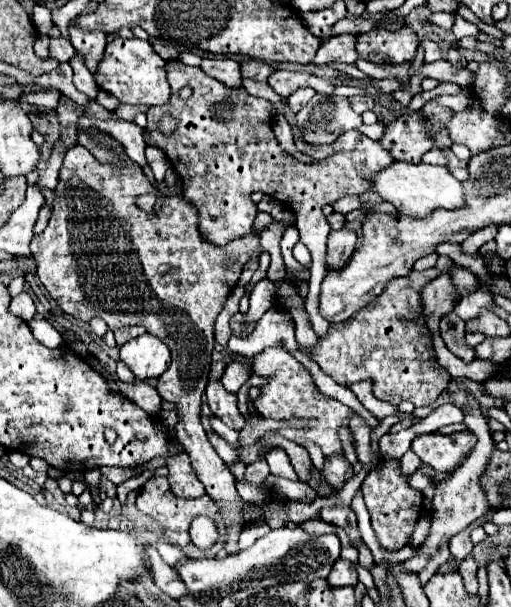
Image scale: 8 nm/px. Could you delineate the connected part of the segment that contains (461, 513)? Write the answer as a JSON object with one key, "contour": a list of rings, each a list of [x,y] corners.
{"contour":[[[466,391],[464,423],[466,423],[466,427],[478,437],[478,443],[476,443],[476,447],[472,449],[470,457],[452,473],[452,477],[446,479],[444,483],[436,485],[436,489],[434,489],[434,499],[432,499],[434,509],[432,509],[432,513],[430,513],[430,535],[428,535],[426,541],[418,547],[418,555],[414,555],[414,557],[410,557],[408,561],[402,563],[402,567],[404,567],[406,571],[410,571],[410,573],[420,573],[420,571],[432,561],[432,557],[440,551],[444,539],[452,539],[456,533],[460,533],[462,529],[466,529],[468,525],[472,525],[478,517],[482,517],[484,513],[490,511],[490,505],[488,505],[488,501],[486,501],[486,497],[484,497],[484,493],[482,493],[482,489],[480,489],[478,477],[482,475],[482,471],[484,471],[486,465],[488,465],[490,453],[492,453],[492,449],[494,449],[494,441],[492,441],[492,437],[490,437],[490,427],[488,427],[486,421],[484,421],[480,403],[478,403],[478,399],[476,399],[470,391]]]}

